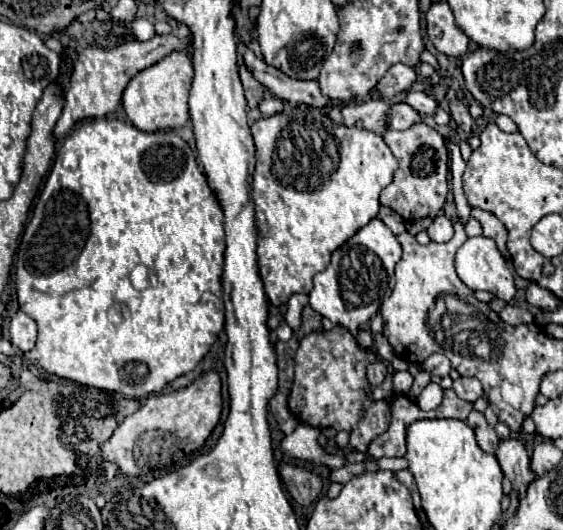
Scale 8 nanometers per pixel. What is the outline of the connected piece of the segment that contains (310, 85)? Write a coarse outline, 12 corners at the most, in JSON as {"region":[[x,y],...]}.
{"region":[[245,48],[245,66],[289,104],[329,106],[315,80],[289,78]]}

